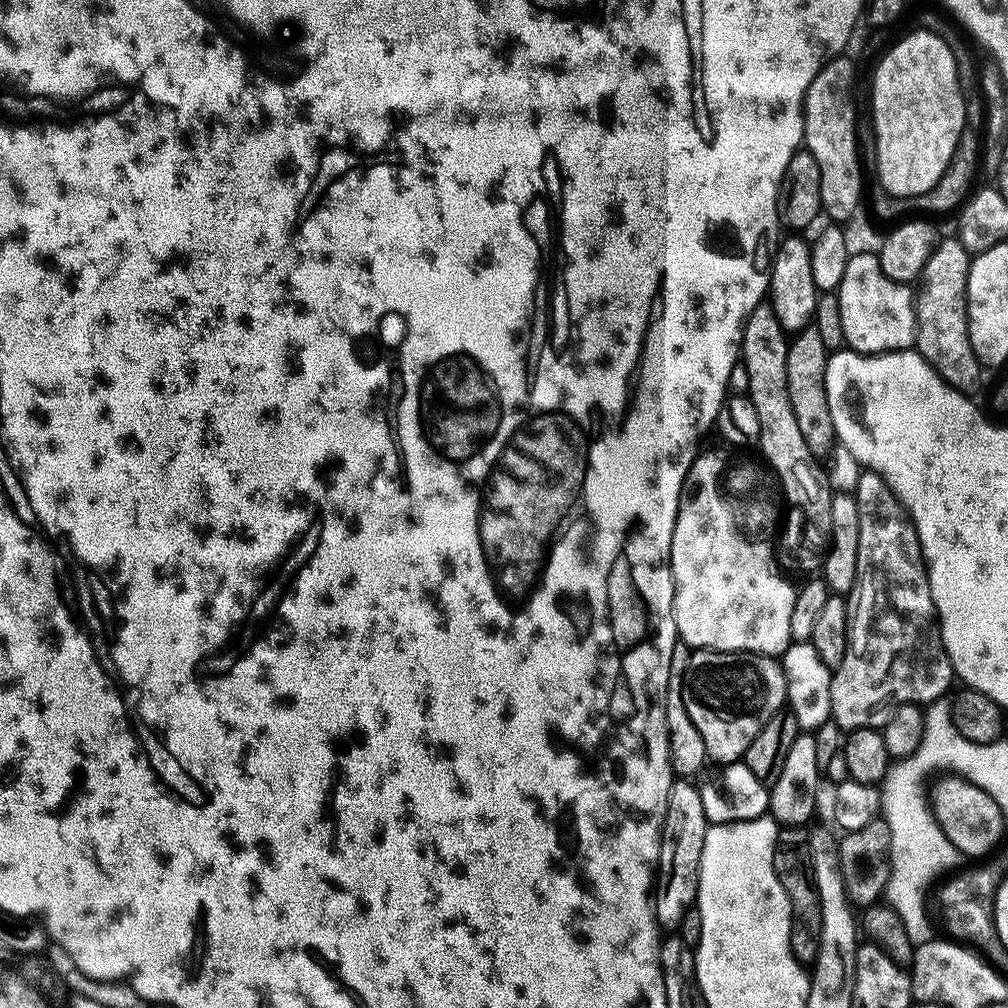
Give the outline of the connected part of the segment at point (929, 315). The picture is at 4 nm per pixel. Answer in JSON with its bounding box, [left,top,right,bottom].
[914,239,982,394]

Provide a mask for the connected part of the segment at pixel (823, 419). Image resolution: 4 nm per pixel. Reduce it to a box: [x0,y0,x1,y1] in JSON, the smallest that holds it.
[786,326,838,458]

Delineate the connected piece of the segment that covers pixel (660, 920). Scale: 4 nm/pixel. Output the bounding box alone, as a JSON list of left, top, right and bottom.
[654,778,710,929]

